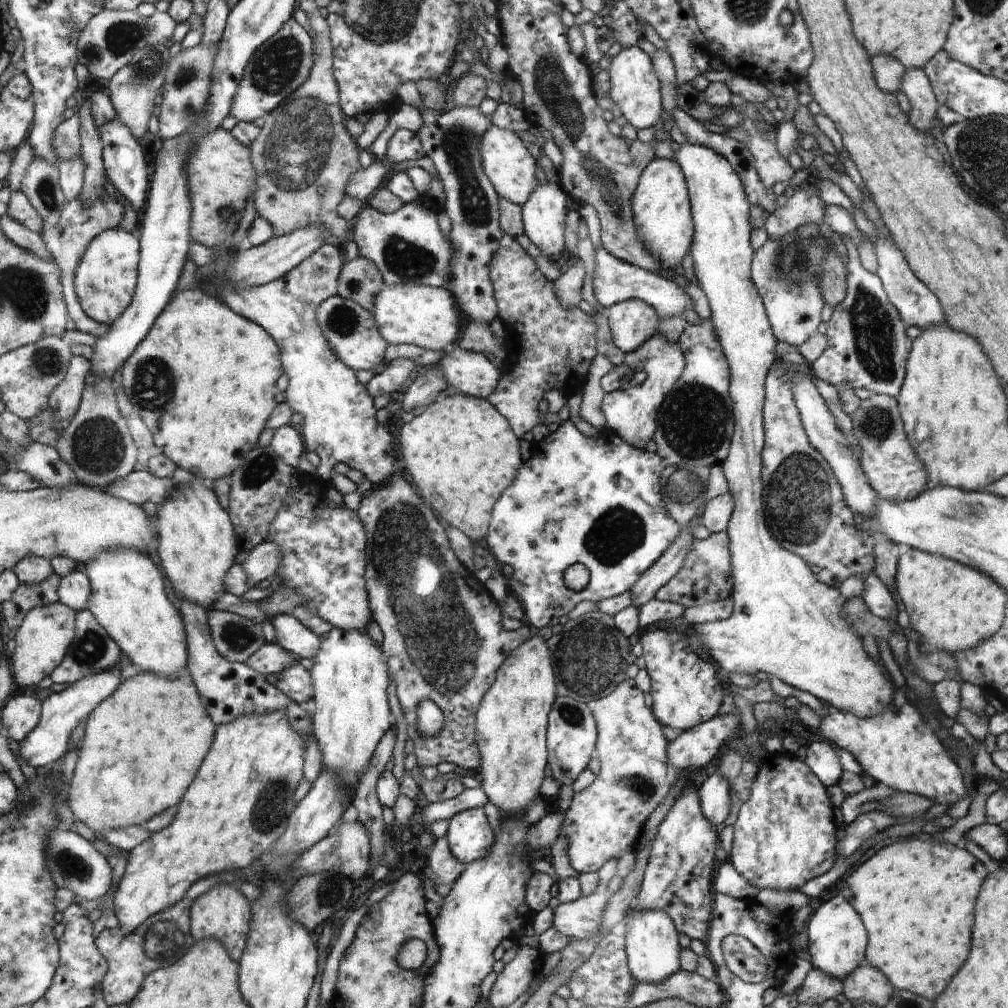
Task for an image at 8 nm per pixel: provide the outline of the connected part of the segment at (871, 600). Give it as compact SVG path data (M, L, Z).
M874 572L863 581L864 590L859 600L866 604L866 608L880 619L897 618L897 604L887 585Z

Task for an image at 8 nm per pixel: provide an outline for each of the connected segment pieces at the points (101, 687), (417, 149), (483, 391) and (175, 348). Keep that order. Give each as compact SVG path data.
M117 665L92 676L85 675L82 680L74 682L70 687L41 700L38 726L25 742L20 743L20 758L35 769L39 766L55 765L66 754L73 730L121 686L121 670L120 665Z
M404 127L394 132L385 154L384 160L392 167L402 162L412 162L410 158L414 158L414 161L422 161L426 157L416 133Z
M456 346L439 361L449 387L462 395L487 399L496 388L500 374L482 354Z
M194 286L189 290L180 290L174 292L172 302L161 313L161 317L153 325L152 330L145 337L137 350L126 360L125 366L122 367L122 390L125 397L130 402L138 416L142 418L142 422L148 426L153 442L160 448L167 458L170 458L177 467L184 471L196 474L205 482L210 483L220 478L229 478L233 473L241 467L242 458L256 447L258 438L264 430L264 422L268 422L268 416L272 414L272 410L276 408L276 380L280 378L282 366L280 366L281 350L280 346L260 325L251 322L230 310L215 294L205 292Z

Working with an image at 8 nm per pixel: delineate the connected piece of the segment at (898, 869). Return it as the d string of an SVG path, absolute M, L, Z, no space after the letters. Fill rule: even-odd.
M904 840L888 845L876 852L866 862L861 863L846 880L841 895L852 905L852 908L860 915L867 930L867 949L865 960L870 966L877 968L892 983L894 989L920 994L924 998L936 1000L936 996L946 988L946 984L952 980L952 976L962 968L962 964L968 958L970 952L970 932L972 932L972 920L974 920L974 902L979 895L982 883L987 877L986 866L976 859L962 844L933 842L932 840Z

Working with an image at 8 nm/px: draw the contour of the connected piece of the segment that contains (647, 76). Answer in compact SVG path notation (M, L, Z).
M639 46L622 48L610 62L608 68L610 94L616 108L620 110L622 116L626 118L636 131L656 126L660 122L662 113L662 100L660 100L660 78L654 74L652 58L646 54Z

